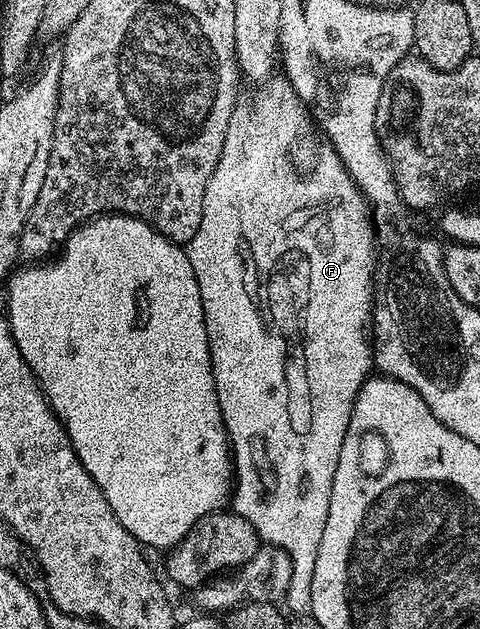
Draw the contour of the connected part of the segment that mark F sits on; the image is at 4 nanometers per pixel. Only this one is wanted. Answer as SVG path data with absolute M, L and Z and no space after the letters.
M285 77L274 78L267 78L259 86L263 87L247 103L239 101L234 105L220 161L216 161L216 169L204 189L200 229L196 229L196 237L192 237L188 244L188 254L192 273L196 273L196 285L200 285L200 301L208 333L216 397L220 401L226 438L230 441L232 510L235 515L244 517L244 521L248 521L252 529L256 529L263 544L279 547L288 553L292 561L292 581L288 585L284 603L287 608L290 606L294 611L306 613L312 605L312 573L316 573L316 553L320 553L320 537L324 537L324 521L328 521L328 501L332 501L336 465L340 465L340 445L344 445L356 397L362 384L371 378L374 367L372 312L376 232L372 222L372 208L366 196L358 190L334 147L326 142L322 132L318 130L306 104L300 101Z

